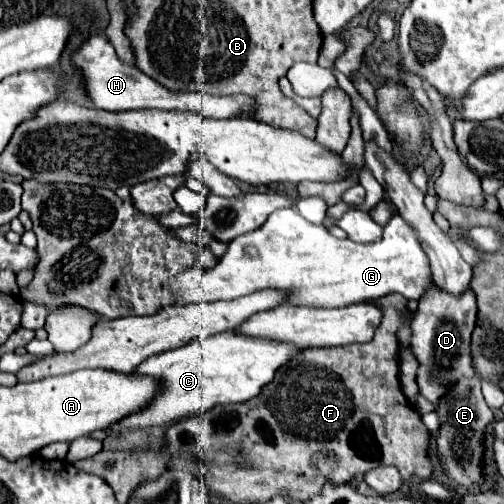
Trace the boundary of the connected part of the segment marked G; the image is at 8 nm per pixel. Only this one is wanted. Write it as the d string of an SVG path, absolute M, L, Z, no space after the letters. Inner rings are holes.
M284 208L276 210L268 222L265 222L258 230L242 234L240 238L234 238L232 244L228 244L226 254L218 260L218 264L206 272L206 270L186 270L184 274L178 274L172 278L172 292L176 294L176 304L190 304L190 302L214 302L214 300L234 300L246 294L252 294L262 288L282 288L282 290L296 290L296 298L292 298L290 306L348 306L350 302L372 302L388 294L402 294L406 300L420 300L428 288L434 286L430 260L426 252L420 246L420 240L414 232L414 228L402 220L400 216L394 216L384 234L382 240L370 242L370 244L358 244L348 238L340 240L328 234L328 230L322 224L312 224L304 220L298 214L298 208Z

